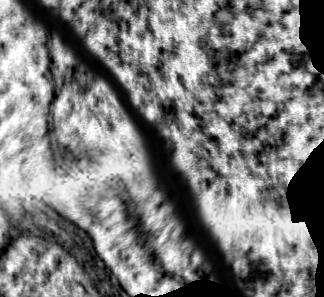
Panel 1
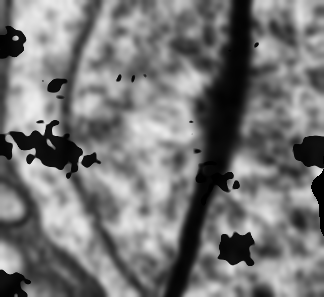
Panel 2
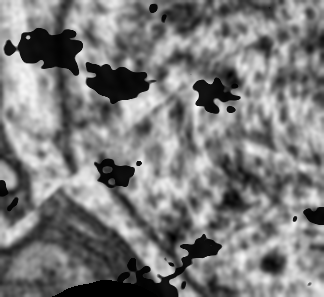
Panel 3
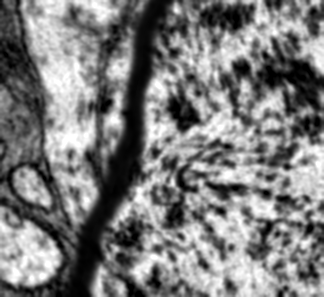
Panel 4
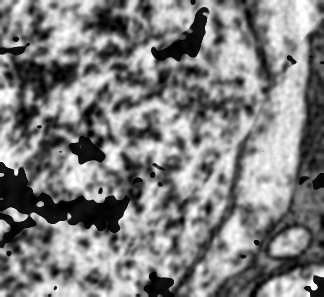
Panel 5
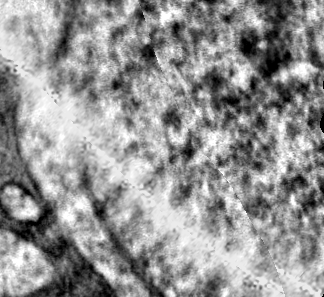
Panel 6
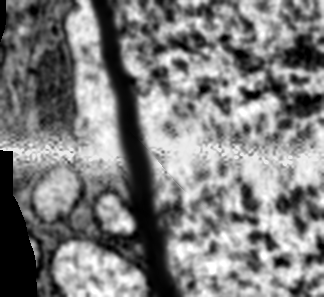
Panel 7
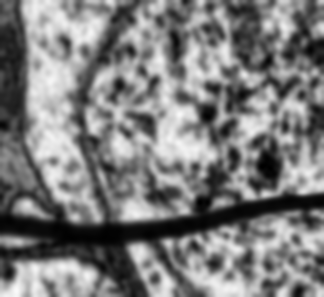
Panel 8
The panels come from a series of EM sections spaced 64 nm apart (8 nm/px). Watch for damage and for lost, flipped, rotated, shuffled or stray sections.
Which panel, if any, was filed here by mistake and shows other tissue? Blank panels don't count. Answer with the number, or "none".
none

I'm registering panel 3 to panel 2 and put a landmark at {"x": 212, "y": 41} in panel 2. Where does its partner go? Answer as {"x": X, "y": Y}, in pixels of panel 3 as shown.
{"x": 212, "y": 0}

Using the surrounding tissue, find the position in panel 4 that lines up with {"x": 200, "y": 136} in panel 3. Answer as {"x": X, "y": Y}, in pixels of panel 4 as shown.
{"x": 147, "y": 163}

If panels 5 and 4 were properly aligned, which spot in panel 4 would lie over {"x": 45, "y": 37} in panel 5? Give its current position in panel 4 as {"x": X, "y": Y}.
{"x": 274, "y": 25}

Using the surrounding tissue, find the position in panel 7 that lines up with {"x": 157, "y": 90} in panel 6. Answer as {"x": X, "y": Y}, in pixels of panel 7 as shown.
{"x": 161, "y": 105}

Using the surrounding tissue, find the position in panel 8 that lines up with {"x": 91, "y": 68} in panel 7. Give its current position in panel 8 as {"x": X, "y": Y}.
{"x": 42, "y": 53}

